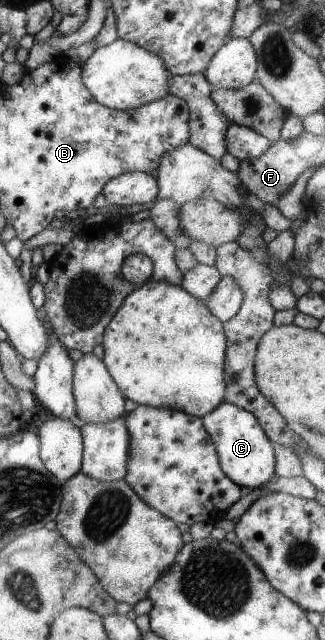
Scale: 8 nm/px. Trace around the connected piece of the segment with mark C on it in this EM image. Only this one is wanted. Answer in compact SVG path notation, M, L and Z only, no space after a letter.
M226 401L203 418L207 432L219 454L219 462L227 476L239 486L259 488L276 476L276 443L263 430L259 420L247 410Z

